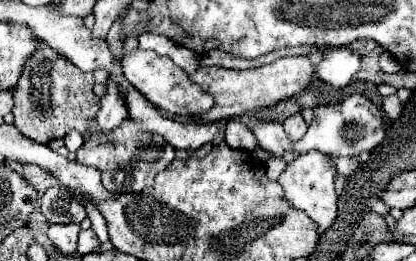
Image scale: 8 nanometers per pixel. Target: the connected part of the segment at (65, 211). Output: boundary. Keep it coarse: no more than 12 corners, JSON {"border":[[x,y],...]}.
{"border":[[65,186],[43,194],[49,224],[79,224],[87,216]]}

